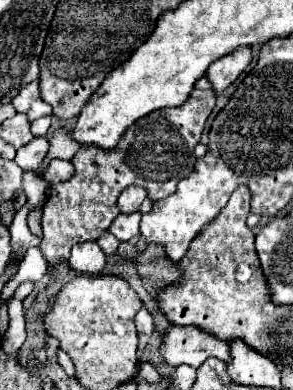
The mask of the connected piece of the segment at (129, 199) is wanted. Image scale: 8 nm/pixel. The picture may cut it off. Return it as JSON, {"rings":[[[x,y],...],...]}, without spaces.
{"rings":[[[129,186],[129,188],[125,188],[125,190],[121,192],[121,196],[119,196],[119,210],[121,210],[123,214],[137,212],[137,208],[139,208],[139,204],[145,200],[145,196],[147,196],[147,192],[145,192],[145,188],[141,188],[141,186]]]}

